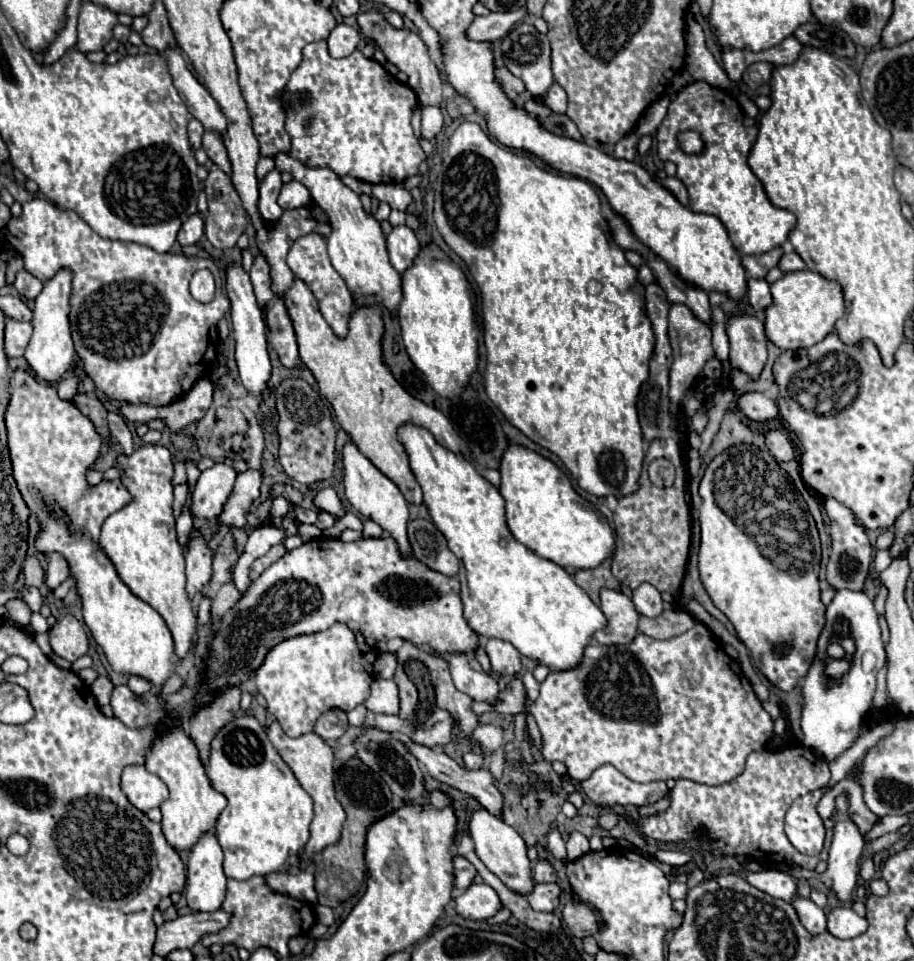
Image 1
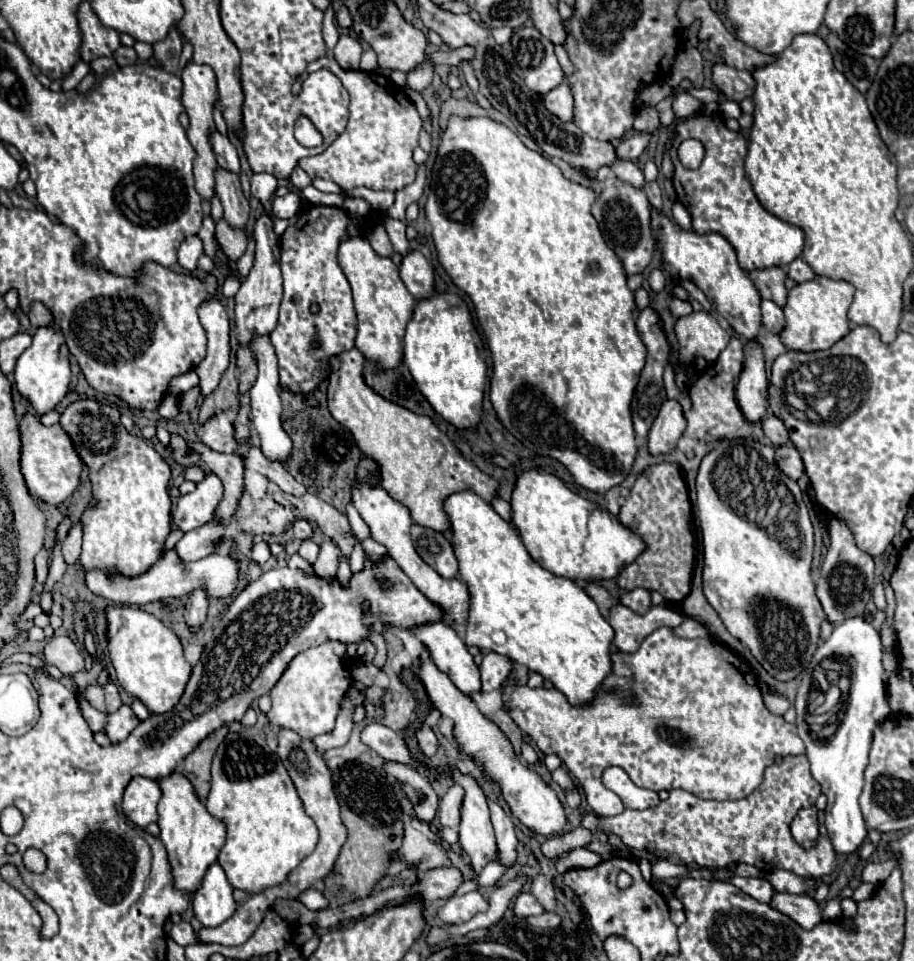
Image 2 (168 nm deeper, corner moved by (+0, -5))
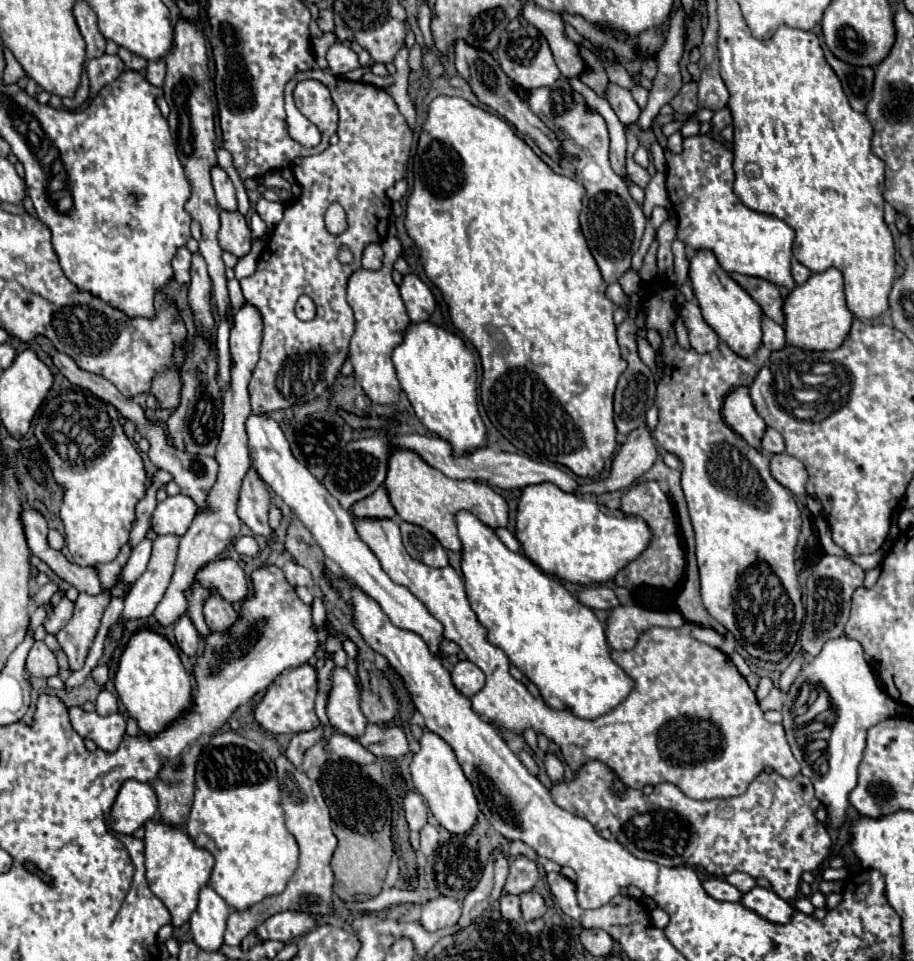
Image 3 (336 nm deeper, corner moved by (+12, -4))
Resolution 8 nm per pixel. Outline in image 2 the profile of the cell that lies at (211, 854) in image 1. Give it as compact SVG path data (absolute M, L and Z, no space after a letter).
M212 863L192 895L192 909L196 919L204 927L216 927L224 923L236 911L236 901L232 897L232 885L218 863Z

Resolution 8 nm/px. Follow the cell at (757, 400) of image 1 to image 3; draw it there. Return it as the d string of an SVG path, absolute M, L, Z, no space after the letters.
M766 428L766 434L764 434L764 440L762 440L762 450L766 454L780 454L784 452L784 438L780 436L780 432L776 432L774 428Z

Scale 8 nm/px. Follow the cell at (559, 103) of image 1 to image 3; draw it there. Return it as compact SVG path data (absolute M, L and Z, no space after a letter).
M560 78L554 86L532 90L528 106L558 136L558 152L576 168L576 176L586 188L580 210L582 234L588 242L588 248L592 248L590 252L602 272L604 282L612 284L630 268L630 260L638 250L646 228L646 218L642 214L642 208L638 208L638 204L630 196L624 180L610 166L608 128L604 126L604 118L588 110L586 100L576 94L564 78Z

